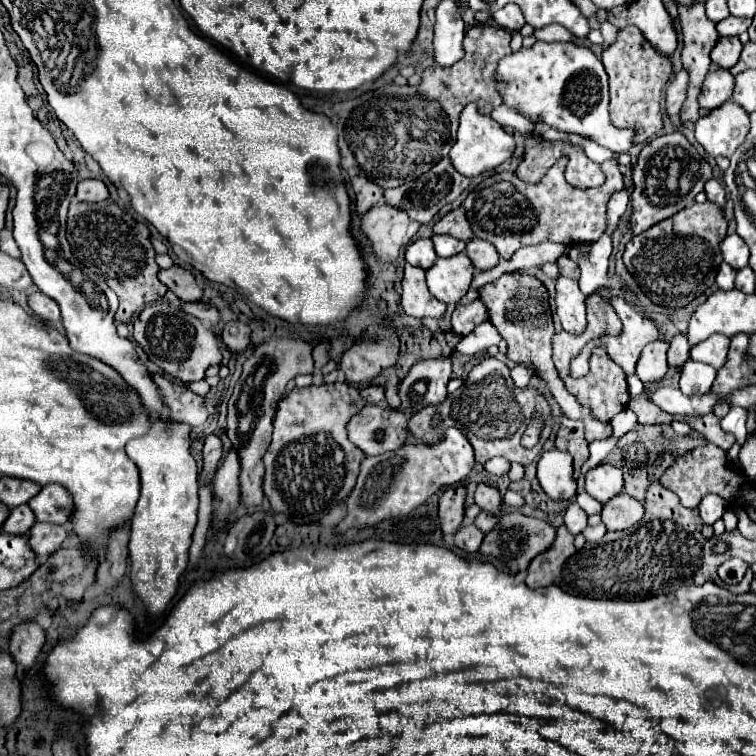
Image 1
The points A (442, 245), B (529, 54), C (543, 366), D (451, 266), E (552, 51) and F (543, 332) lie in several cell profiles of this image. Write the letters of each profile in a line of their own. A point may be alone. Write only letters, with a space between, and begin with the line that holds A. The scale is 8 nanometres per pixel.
A
B E
C F
D

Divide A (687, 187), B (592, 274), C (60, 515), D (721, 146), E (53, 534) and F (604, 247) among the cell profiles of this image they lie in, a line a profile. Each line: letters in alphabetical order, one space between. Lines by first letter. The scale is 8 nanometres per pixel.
A
B F
C
D
E

